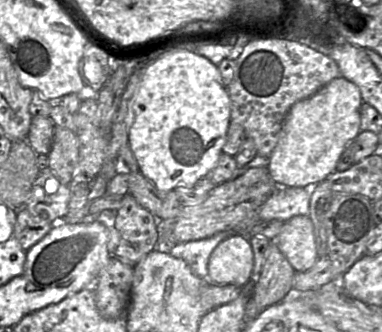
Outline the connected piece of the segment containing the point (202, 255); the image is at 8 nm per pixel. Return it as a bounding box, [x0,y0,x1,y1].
[169,231,234,279]

